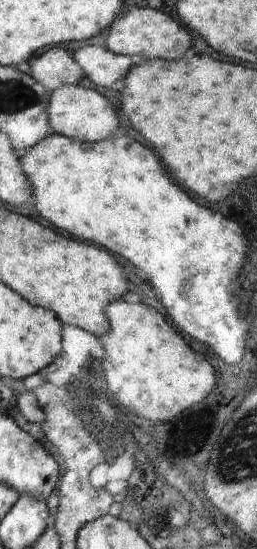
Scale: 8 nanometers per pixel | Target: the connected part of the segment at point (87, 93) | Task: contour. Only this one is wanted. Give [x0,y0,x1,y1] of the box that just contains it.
[47,83,119,142]

